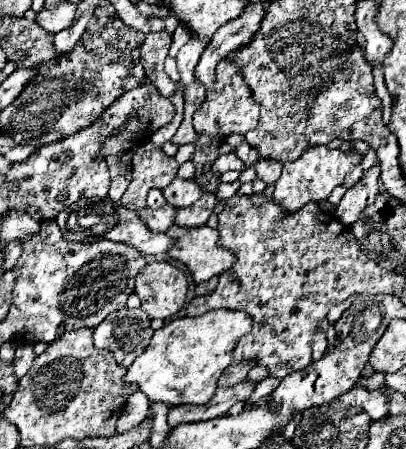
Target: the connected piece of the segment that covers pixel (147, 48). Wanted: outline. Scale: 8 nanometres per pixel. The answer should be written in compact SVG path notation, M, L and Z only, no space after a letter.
M166 31L146 35L140 49L140 63L146 71L146 77L152 85L158 87L158 91L164 97L170 97L174 93L184 93L184 85L172 83L172 79L164 71L164 59L168 55L168 49L170 49L170 35Z

